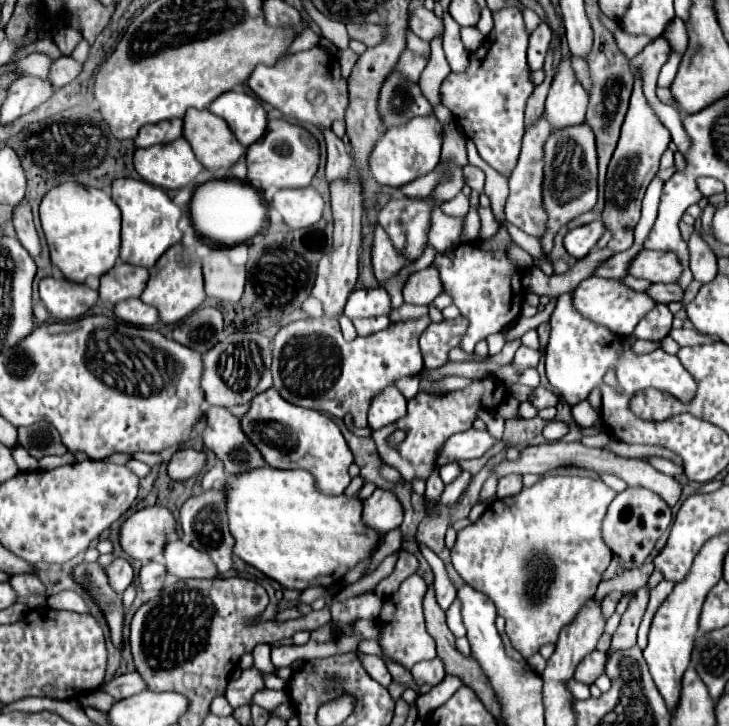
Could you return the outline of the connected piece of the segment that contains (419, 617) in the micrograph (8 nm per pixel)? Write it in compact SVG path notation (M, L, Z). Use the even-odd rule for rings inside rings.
M414 573L400 585L396 593L384 599L382 611L376 619L376 625L380 627L378 643L382 647L384 661L392 661L392 663L402 665L404 669L412 669L418 661L436 657L436 645L424 627L424 615L422 615L424 593L426 593L426 583L420 575Z

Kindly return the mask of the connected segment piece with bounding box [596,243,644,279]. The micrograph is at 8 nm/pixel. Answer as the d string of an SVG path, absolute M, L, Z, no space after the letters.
M632 245L628 251L622 251L622 253L616 253L614 257L610 257L604 265L598 267L596 275L598 277L608 277L608 279L622 279L628 275L628 267L630 263L634 261L636 253L640 253L644 247L642 245Z

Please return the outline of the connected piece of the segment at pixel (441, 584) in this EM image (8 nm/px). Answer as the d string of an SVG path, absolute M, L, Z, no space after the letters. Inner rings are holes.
M420 543L420 551L428 559L432 571L434 571L434 589L436 589L438 605L446 611L452 605L452 601L456 599L456 587L448 579L448 573L446 573L446 567L444 567L442 559L434 551L430 551L426 545L422 545L422 543Z

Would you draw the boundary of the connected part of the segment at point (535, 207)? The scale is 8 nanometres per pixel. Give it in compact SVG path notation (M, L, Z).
M542 113L530 127L526 127L518 165L508 179L510 181L510 195L508 195L506 209L504 209L506 221L520 227L522 231L526 231L532 237L540 237L540 233L544 231L544 209L540 209L540 183L544 177L544 163L540 161L540 157L542 157L544 137L548 137L548 133L550 133L550 123L548 123L546 115Z

